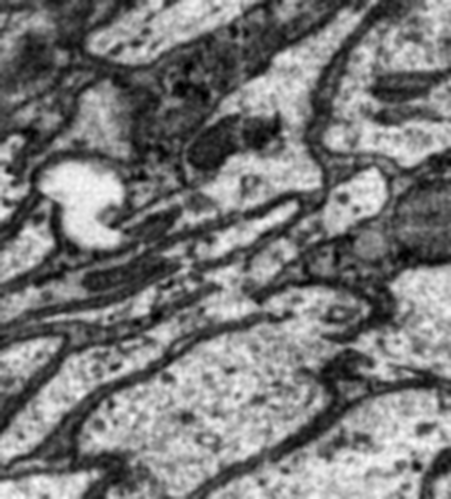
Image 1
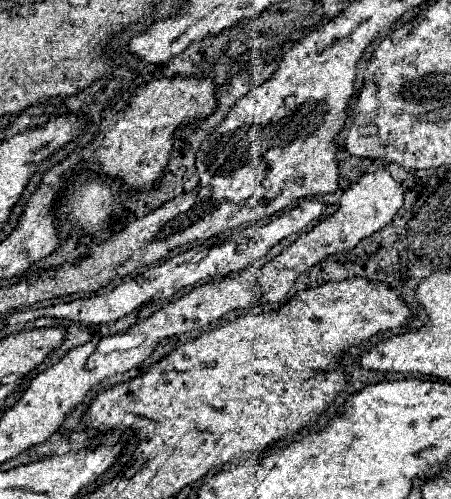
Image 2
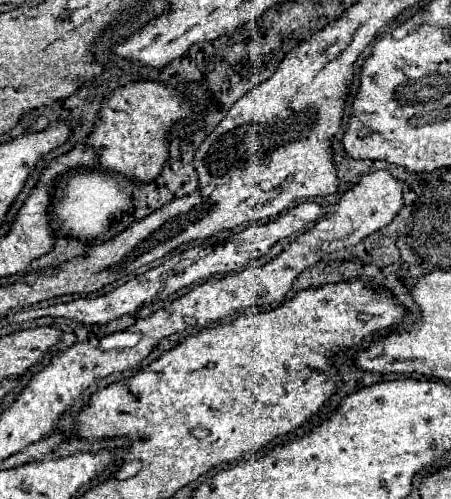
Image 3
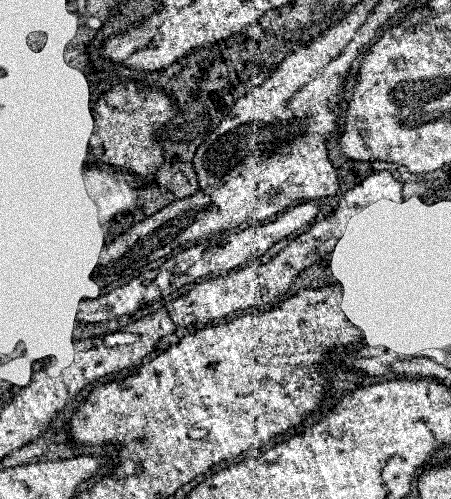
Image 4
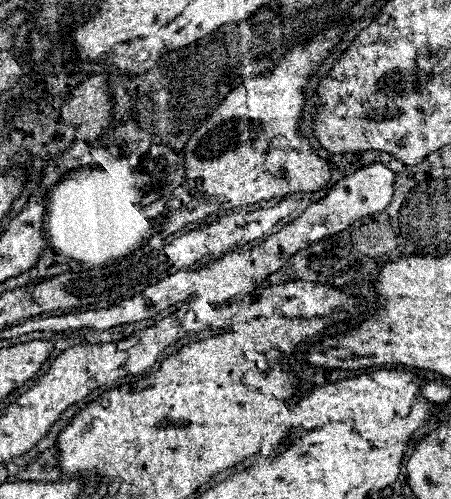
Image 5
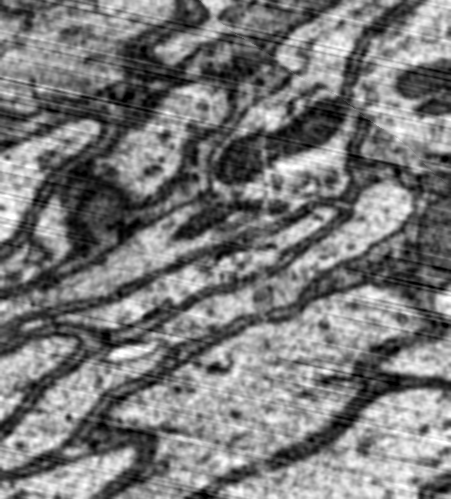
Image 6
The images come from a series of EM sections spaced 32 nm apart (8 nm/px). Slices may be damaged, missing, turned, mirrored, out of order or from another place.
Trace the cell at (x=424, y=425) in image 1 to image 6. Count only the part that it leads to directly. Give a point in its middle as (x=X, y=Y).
(x=349, y=490)

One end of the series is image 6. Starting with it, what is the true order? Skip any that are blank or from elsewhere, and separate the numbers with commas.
6, 2, 3, 4, 1, 5

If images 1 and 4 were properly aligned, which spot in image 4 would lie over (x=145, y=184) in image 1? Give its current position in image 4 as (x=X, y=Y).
(x=158, y=190)

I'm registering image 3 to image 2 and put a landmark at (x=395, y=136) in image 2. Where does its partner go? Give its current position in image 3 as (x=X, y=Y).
(x=395, y=136)

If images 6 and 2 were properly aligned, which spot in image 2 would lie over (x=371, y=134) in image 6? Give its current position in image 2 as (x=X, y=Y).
(x=361, y=127)

